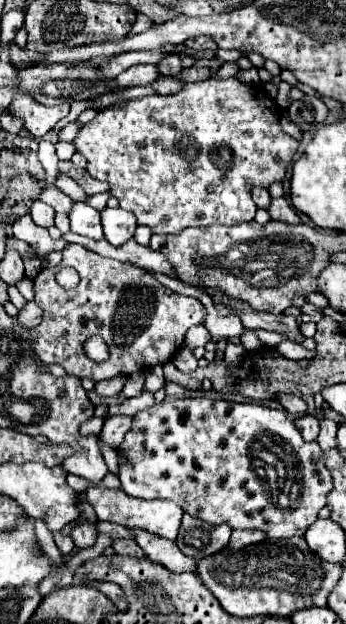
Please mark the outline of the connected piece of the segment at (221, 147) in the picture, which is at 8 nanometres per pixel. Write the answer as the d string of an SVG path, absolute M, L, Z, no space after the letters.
M210 76L200 82L186 82L180 92L174 96L144 96L144 98L134 98L128 100L124 106L108 106L104 110L98 110L96 118L90 120L88 124L82 126L78 136L74 138L76 152L80 152L88 160L88 172L96 180L104 180L110 184L112 196L120 200L120 208L134 212L138 224L144 224L152 228L154 234L176 234L188 226L210 226L210 224L224 224L224 226L234 226L242 222L254 220L256 214L256 204L250 198L250 186L270 186L272 182L278 182L286 174L286 166L290 164L292 156L298 150L298 140L292 136L284 134L280 124L278 124L278 112L274 100L262 90L262 88L252 88L248 84L242 84L238 78L216 78Z

